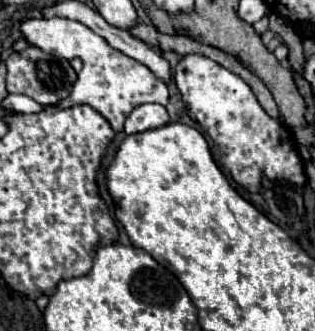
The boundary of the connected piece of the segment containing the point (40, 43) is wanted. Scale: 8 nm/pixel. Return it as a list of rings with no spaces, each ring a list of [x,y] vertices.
[[[30,18],[20,22],[20,32],[22,36],[36,48],[54,54],[58,58],[80,58],[84,62],[84,68],[78,76],[78,82],[74,84],[74,90],[70,96],[58,106],[72,106],[72,104],[88,104],[94,110],[98,110],[114,128],[114,132],[124,130],[124,118],[128,114],[146,102],[156,102],[166,106],[168,104],[168,88],[162,80],[158,80],[144,64],[138,60],[114,50],[102,36],[94,34],[88,26],[76,20],[68,18]]]

